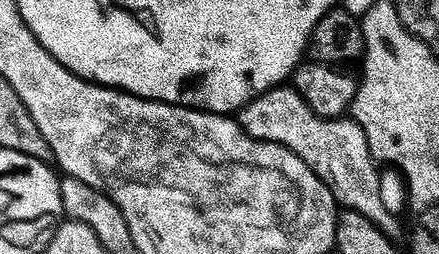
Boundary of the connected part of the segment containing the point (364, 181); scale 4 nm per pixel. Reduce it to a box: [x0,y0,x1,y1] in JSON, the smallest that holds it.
[239,87,401,238]

